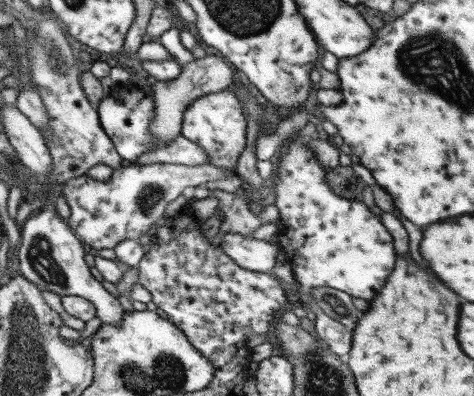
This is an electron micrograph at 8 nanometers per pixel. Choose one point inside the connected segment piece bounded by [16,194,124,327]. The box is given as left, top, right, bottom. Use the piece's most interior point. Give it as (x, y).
(51, 256)

